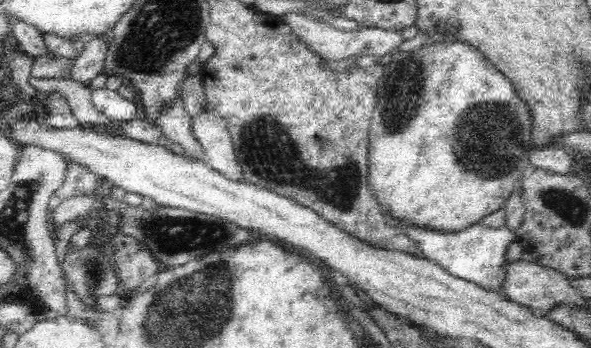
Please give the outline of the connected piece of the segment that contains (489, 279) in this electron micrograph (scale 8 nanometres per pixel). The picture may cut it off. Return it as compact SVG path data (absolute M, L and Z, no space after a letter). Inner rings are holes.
M478 224L471 226L468 230L451 235L443 235L424 229L414 229L414 227L404 227L402 229L404 233L418 243L426 259L437 262L450 275L478 283L486 289L501 292L500 285L498 285L501 282L498 266L505 260L504 250L506 250L506 246L512 240L515 240L514 231L509 226L505 225L492 229Z

